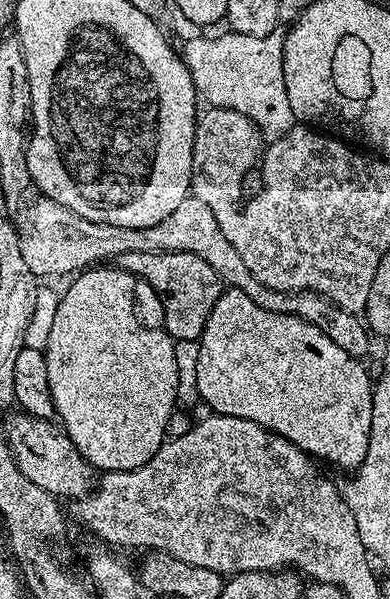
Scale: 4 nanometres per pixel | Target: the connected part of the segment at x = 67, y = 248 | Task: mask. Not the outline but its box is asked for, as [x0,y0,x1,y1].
[17,195,373,358]

